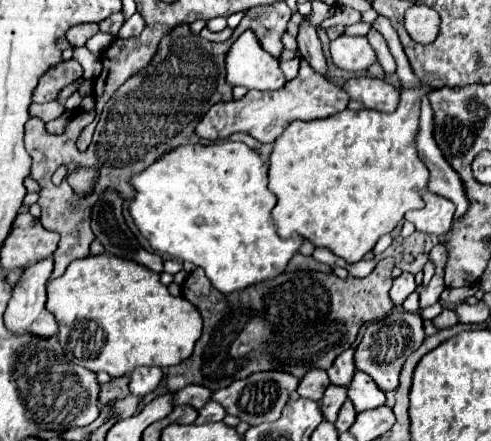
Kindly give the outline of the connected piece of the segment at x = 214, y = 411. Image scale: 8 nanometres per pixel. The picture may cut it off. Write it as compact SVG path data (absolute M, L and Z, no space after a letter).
M214 400L212 402L208 402L202 410L200 410L200 414L198 414L198 418L196 418L196 424L206 424L206 422L220 422L220 420L224 420L224 408L220 408L220 404L216 404Z

